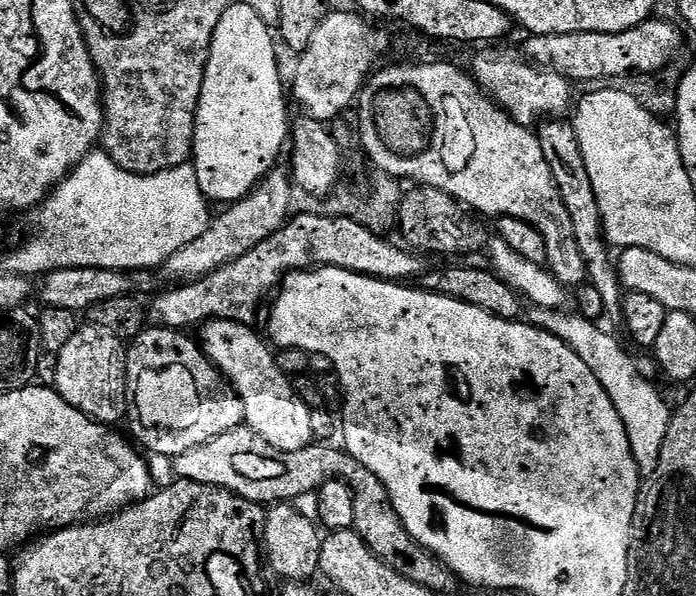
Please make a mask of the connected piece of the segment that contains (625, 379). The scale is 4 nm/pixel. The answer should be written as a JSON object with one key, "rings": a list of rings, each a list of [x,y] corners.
{"rings":[[[529,303],[526,308],[527,323],[558,337],[563,344],[570,346],[570,350],[574,350],[574,354],[578,354],[578,358],[582,358],[582,362],[586,362],[586,366],[590,366],[594,378],[598,378],[626,426],[630,450],[634,454],[634,462],[641,477],[654,474],[658,458],[662,454],[662,442],[666,438],[668,423],[672,421],[670,407],[668,408],[667,402],[660,397],[659,390],[636,369],[636,364],[628,357],[627,350],[622,348],[610,333],[602,330],[601,325],[579,314],[563,316],[564,314],[555,308],[543,308],[533,303]]]}

